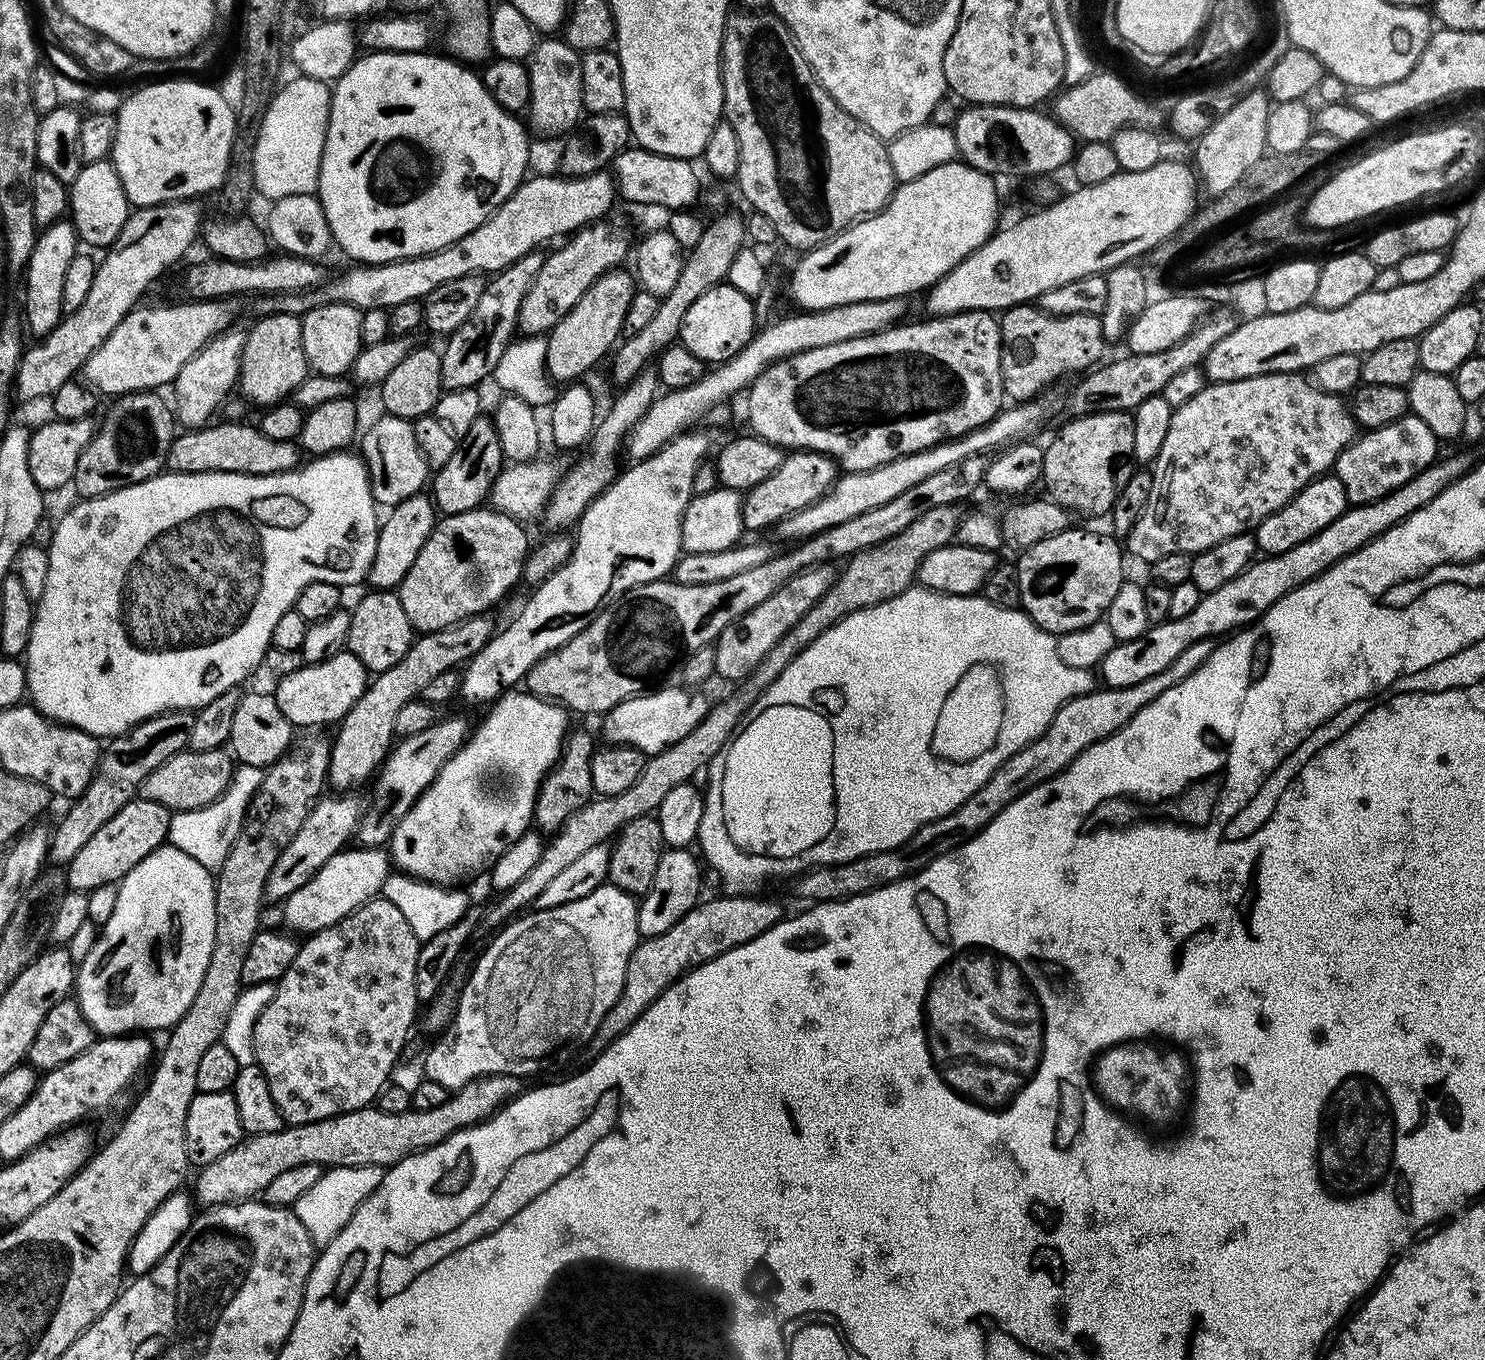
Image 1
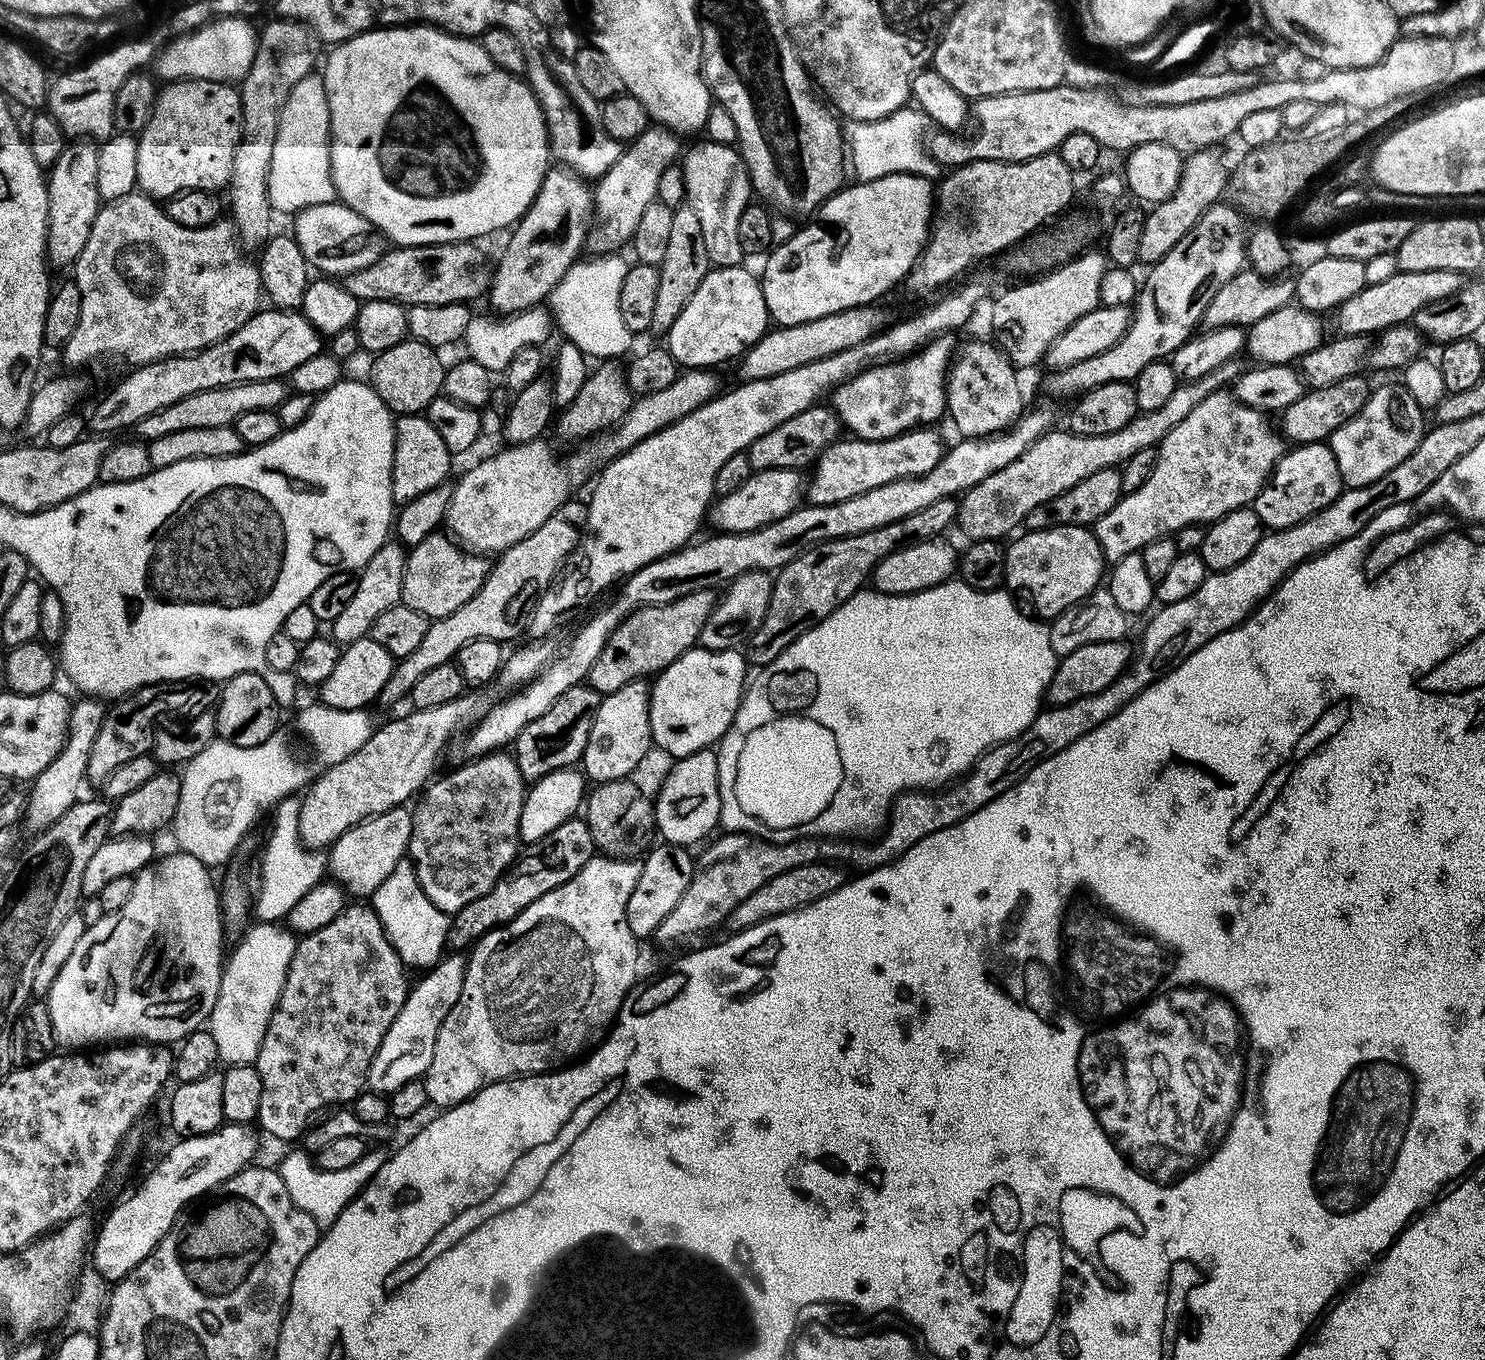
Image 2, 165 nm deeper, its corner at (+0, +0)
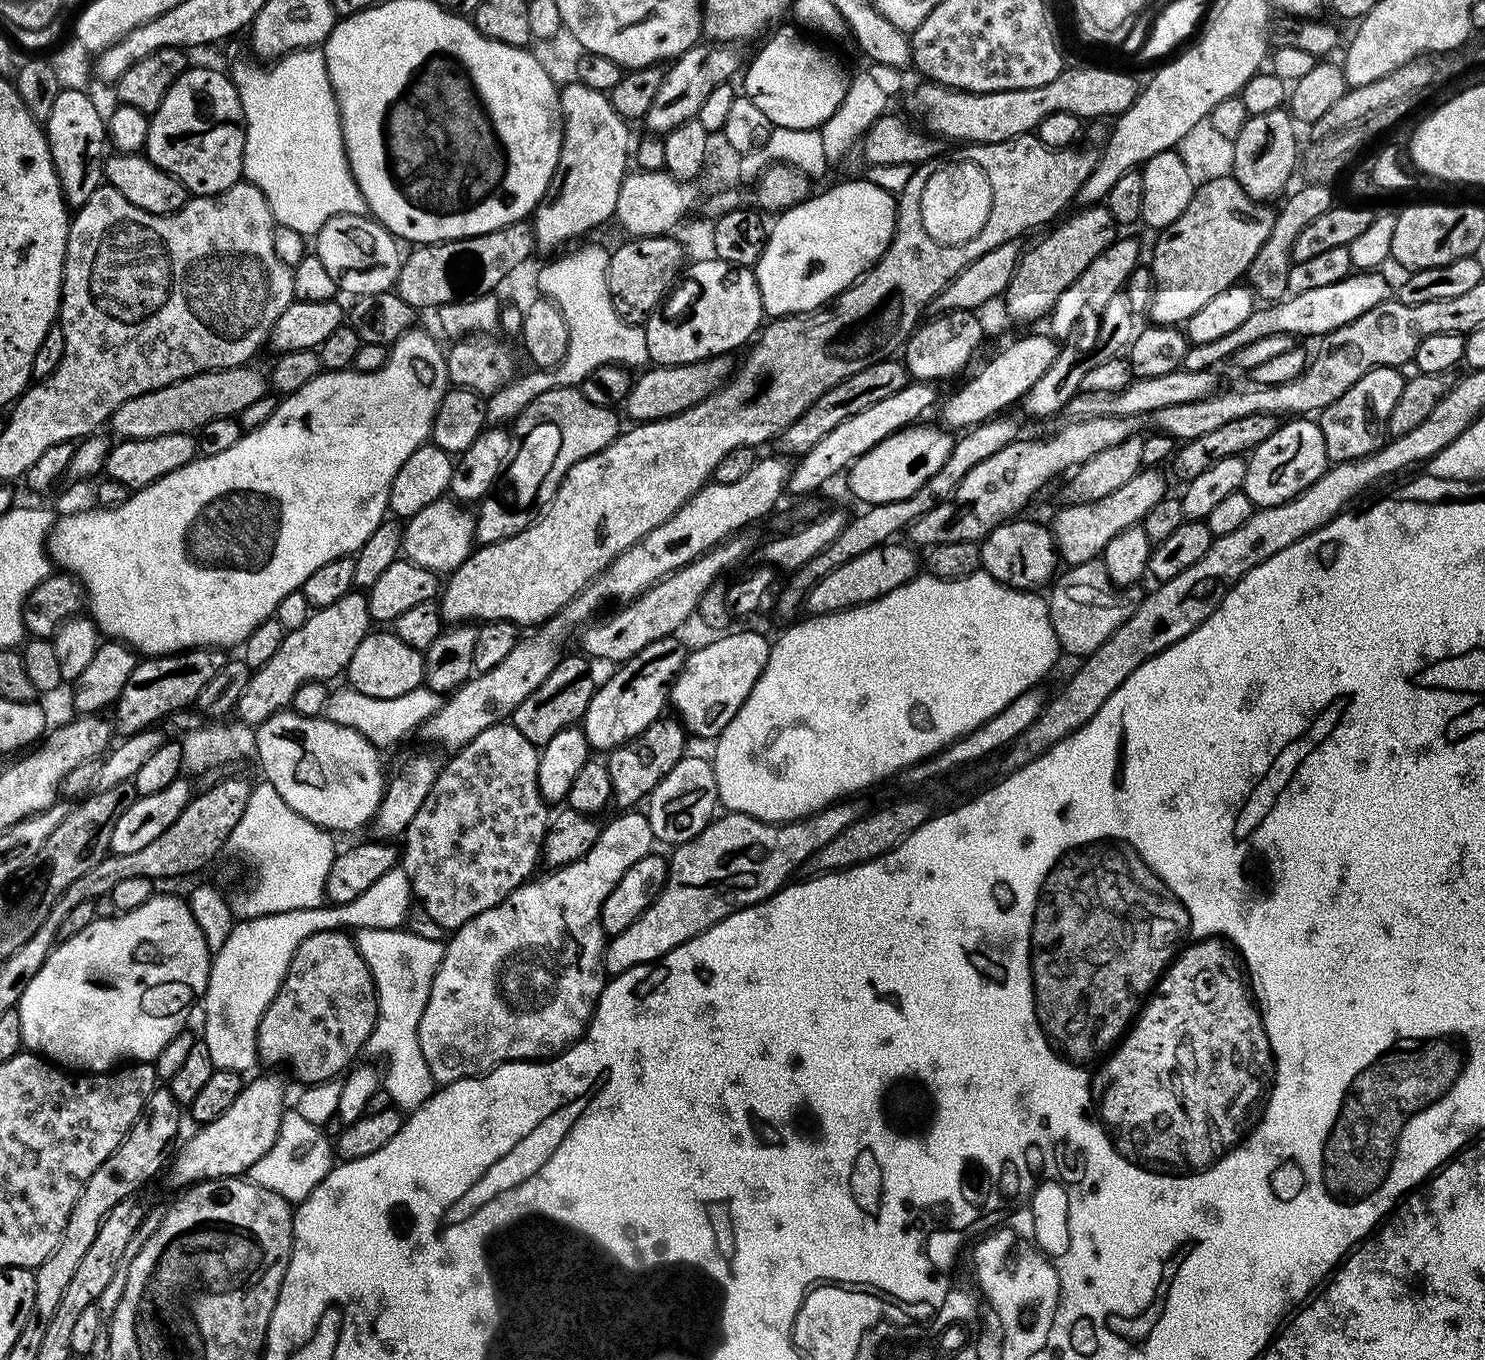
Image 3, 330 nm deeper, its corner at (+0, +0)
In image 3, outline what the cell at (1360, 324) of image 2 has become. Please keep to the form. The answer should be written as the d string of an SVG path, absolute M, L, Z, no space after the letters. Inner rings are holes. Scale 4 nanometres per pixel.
M1356 270L1330 286L1305 290L1303 294L1297 296L1289 295L1279 302L1262 306L1266 308L1257 307L1250 314L1250 318L1246 318L1246 322L1242 322L1242 326L1231 330L1230 334L1223 334L1222 338L1217 338L1212 342L1191 345L1182 365L1183 371L1197 372L1215 369L1217 367L1215 364L1219 360L1231 361L1235 352L1242 349L1242 346L1271 335L1323 338L1328 333L1338 330L1338 326L1346 326L1354 322L1354 318L1362 318L1366 310L1374 310L1374 306L1389 299L1388 280L1382 273L1383 271L1380 270Z

